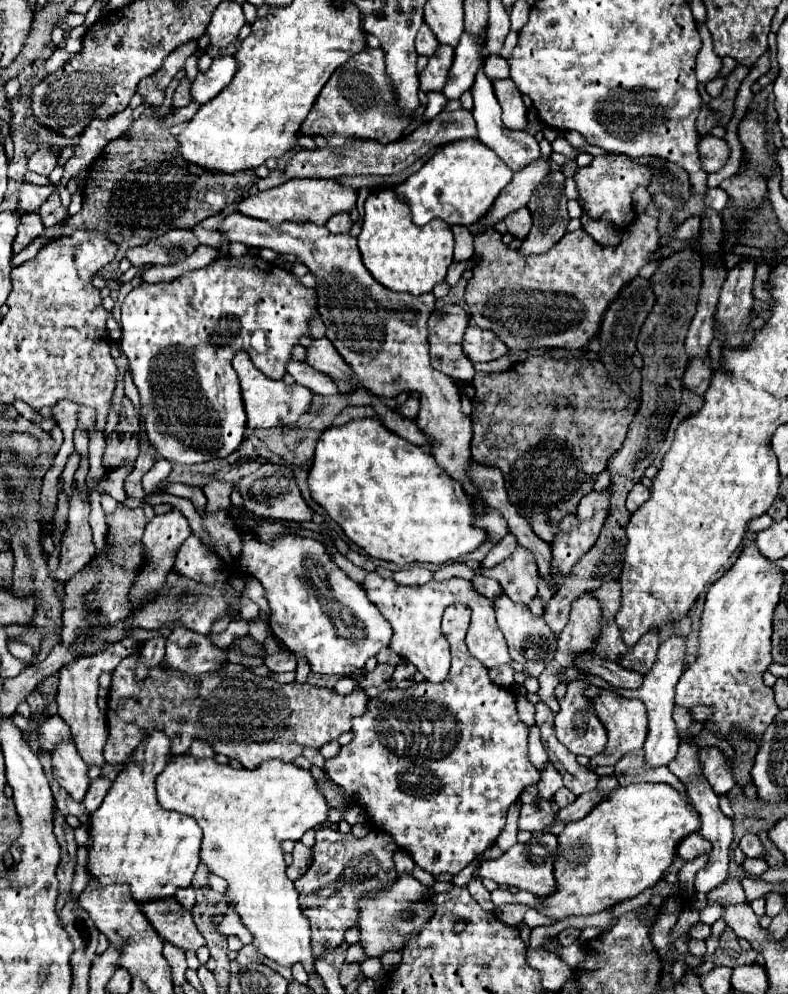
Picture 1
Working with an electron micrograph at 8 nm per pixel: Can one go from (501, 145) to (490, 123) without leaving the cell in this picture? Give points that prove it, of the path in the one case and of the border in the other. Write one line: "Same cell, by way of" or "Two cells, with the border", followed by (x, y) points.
Same cell, by way of (494, 134)

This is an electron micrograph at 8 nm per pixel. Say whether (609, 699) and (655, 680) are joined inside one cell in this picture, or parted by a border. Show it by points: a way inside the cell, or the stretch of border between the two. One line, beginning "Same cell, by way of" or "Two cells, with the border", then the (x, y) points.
Two cells, with the border (621, 691), (621, 694), (624, 697), (636, 698), (640, 699), (640, 701), (643, 701), (645, 708), (647, 709), (649, 731), (643, 749)

